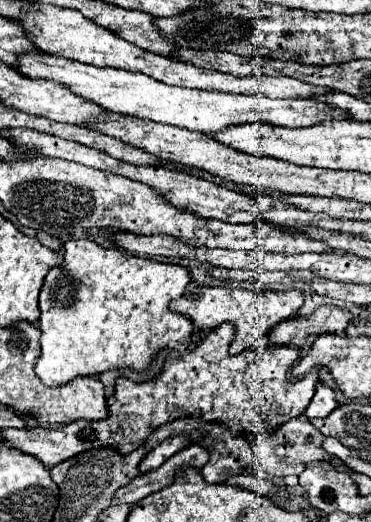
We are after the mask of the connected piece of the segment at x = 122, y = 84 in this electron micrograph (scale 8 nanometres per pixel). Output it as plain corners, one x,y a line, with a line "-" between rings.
27,54
19,62
19,70
29,78
45,78
45,80
61,82
69,86
75,94
99,104
105,110
129,114
135,118
145,118
161,124
171,124
203,134
211,134
211,132
215,134
219,130
225,130
225,126
241,126
247,122
267,122
273,126
301,128
301,126
315,126
317,122
351,120
347,112
333,110
333,106
327,106
325,102
317,102
317,100
271,100
253,94
249,96
249,94
191,90
191,88
163,84
145,74
131,74
127,70
89,66
77,60
67,60
51,54

